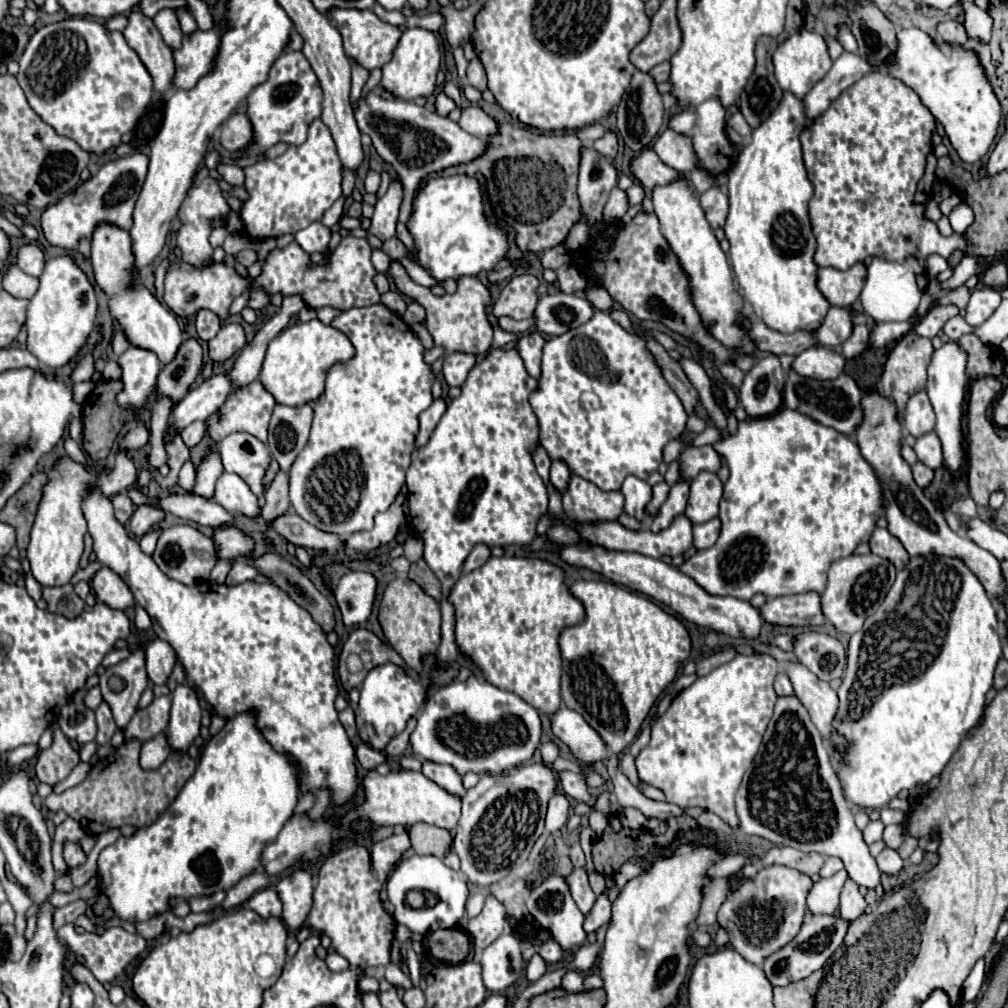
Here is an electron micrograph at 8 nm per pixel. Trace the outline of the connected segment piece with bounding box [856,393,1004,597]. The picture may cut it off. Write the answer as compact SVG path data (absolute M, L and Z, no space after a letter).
M868 393L864 395L864 421L860 429L856 429L856 441L864 455L864 459L876 469L876 475L882 481L884 495L886 495L886 519L888 519L888 531L898 537L904 545L904 549L910 553L910 557L916 555L944 555L944 557L956 557L966 563L966 567L978 577L982 587L990 597L996 597L1004 591L1004 577L1000 573L998 559L988 553L986 549L978 547L972 539L954 533L942 511L934 507L934 503L924 495L924 491L912 481L912 473L908 463L900 457L900 445L902 445L902 425L896 419L896 407L882 397L880 393Z

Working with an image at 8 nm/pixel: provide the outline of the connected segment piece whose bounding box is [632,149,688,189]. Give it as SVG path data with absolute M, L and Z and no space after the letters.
M644 149L644 153L636 155L636 159L632 161L632 173L648 189L654 189L654 187L660 187L660 185L668 185L668 183L674 183L674 181L678 181L682 177L688 177L686 173L664 165L656 157L656 153L652 149Z

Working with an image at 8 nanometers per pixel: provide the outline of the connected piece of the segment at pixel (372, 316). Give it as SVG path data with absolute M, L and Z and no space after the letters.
M376 303L362 309L348 309L332 321L356 347L356 355L328 371L326 389L314 403L314 421L306 447L298 453L290 469L290 503L294 511L320 531L348 537L356 531L372 529L374 515L386 511L404 485L418 415L432 403L434 375L424 365L424 347L408 325L394 311Z

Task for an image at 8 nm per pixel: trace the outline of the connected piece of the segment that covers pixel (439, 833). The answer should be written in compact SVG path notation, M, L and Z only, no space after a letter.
M416 823L408 831L412 849L418 855L434 855L434 857L444 857L452 845L452 835L446 829L428 825L428 823Z

